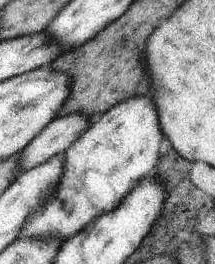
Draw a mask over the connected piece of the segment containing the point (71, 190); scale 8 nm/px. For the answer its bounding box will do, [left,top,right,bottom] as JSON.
[18,96,163,241]

